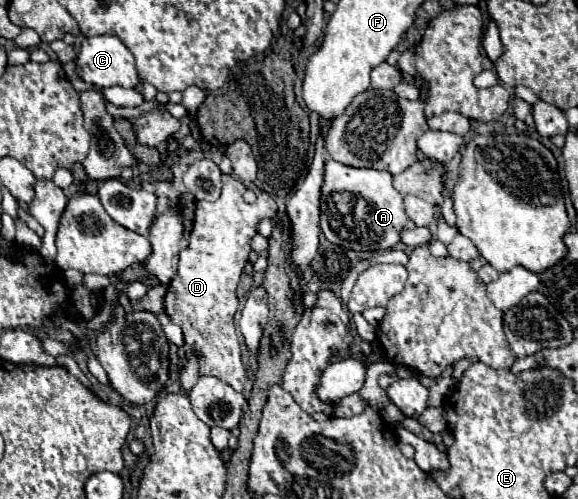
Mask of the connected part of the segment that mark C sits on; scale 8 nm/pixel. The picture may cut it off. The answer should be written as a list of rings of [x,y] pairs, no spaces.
[[[114,35],[84,37],[76,61],[76,71],[86,83],[98,87],[136,87],[140,83],[134,55]]]

